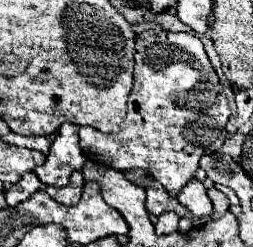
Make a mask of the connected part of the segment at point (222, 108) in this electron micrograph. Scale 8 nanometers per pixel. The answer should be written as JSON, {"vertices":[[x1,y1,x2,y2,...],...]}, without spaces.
{"vertices":[[144,31,136,35,134,47,134,87,128,95,126,127,118,133,100,133,92,127,80,127,80,149,86,159,114,167,118,171,144,169,148,171,170,195,178,195,186,179,196,175,202,155,218,151,226,139,226,121,230,109,222,93,222,85,210,65,202,41,190,33]]}

